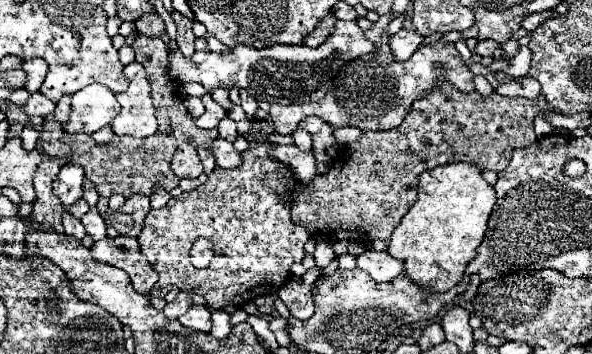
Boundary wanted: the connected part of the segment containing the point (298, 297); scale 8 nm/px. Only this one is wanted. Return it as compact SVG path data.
M313 268L309 270L299 282L291 280L289 284L285 284L281 290L279 290L279 298L285 302L285 306L289 308L291 316L297 318L297 320L309 320L313 316L313 310L315 310L315 304L313 304L313 296L309 292L309 286L319 278L319 270Z

